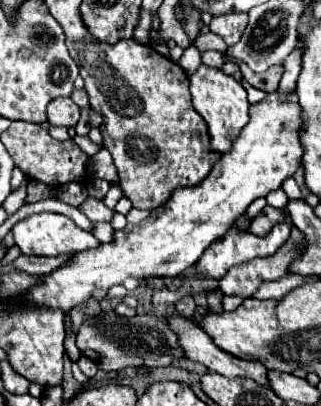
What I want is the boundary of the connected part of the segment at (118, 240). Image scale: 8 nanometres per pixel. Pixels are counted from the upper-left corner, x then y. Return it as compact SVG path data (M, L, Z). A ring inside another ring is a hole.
M278 93L266 95L264 101L250 107L248 125L242 129L232 149L222 153L222 159L212 167L210 175L202 183L192 187L178 187L176 191L172 191L168 203L152 209L152 213L144 221L140 221L138 225L128 225L124 231L114 231L110 243L100 243L92 251L74 255L72 259L68 259L68 263L64 261L52 273L42 275L42 279L30 289L26 289L24 297L20 297L18 301L24 305L60 309L62 313L68 313L74 307L86 303L96 289L110 289L112 285L122 285L130 277L138 281L150 277L178 277L200 259L208 243L220 239L220 235L224 235L224 231L232 223L236 223L236 219L248 209L248 205L254 199L266 197L270 191L276 191L286 177L294 175L302 159L302 147L296 135L298 127L300 127L300 107L296 95L292 95L292 99L284 99Z

